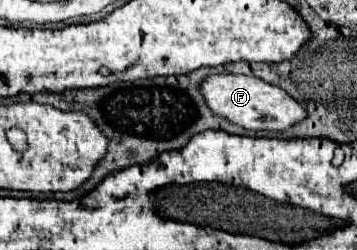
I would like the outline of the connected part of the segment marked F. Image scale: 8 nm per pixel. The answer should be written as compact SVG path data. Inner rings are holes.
M232 73L210 75L202 83L202 95L206 97L206 103L210 105L210 109L214 109L214 113L226 117L228 121L244 129L286 131L288 127L308 117L306 109L296 99L292 99L284 89L270 85L260 77L246 77L246 75L232 75Z

